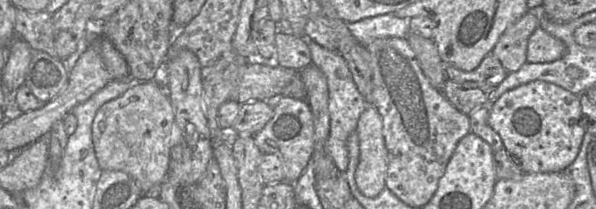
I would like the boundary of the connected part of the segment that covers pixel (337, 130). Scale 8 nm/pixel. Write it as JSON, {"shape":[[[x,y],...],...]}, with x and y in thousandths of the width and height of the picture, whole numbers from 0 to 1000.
{"shape":[[[505,172],[515,206],[523,306],[534,321],[547,368],[550,416],[552,646],[547,679],[549,732],[557,756],[564,804],[577,823],[584,794],[582,665],[597,622],[606,541],[619,502],[599,431],[581,287],[567,244],[550,239],[515,172]]]}

